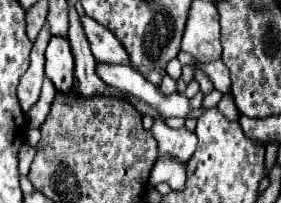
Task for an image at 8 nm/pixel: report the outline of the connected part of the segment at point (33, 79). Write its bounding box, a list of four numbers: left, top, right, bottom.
[18,24,50,112]

